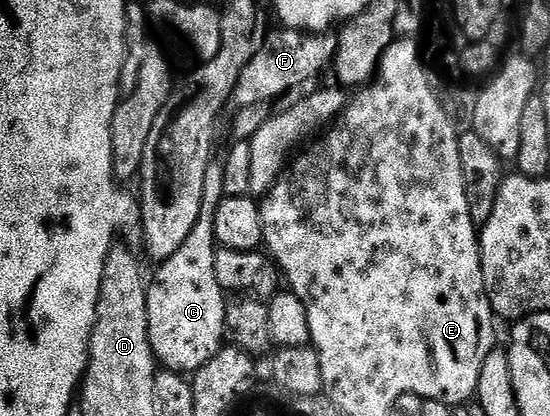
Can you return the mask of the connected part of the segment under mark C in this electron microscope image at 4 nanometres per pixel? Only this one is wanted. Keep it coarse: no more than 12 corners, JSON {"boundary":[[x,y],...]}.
{"boundary":[[223,162],[205,171],[201,219],[147,287],[149,343],[194,374],[224,344],[213,219]]}

